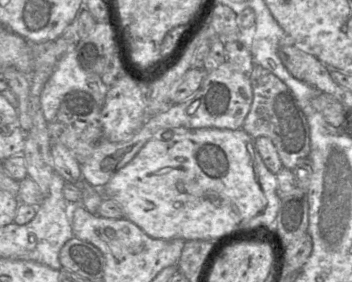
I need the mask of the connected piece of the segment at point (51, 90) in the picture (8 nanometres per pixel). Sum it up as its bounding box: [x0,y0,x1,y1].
[41,49,108,122]

